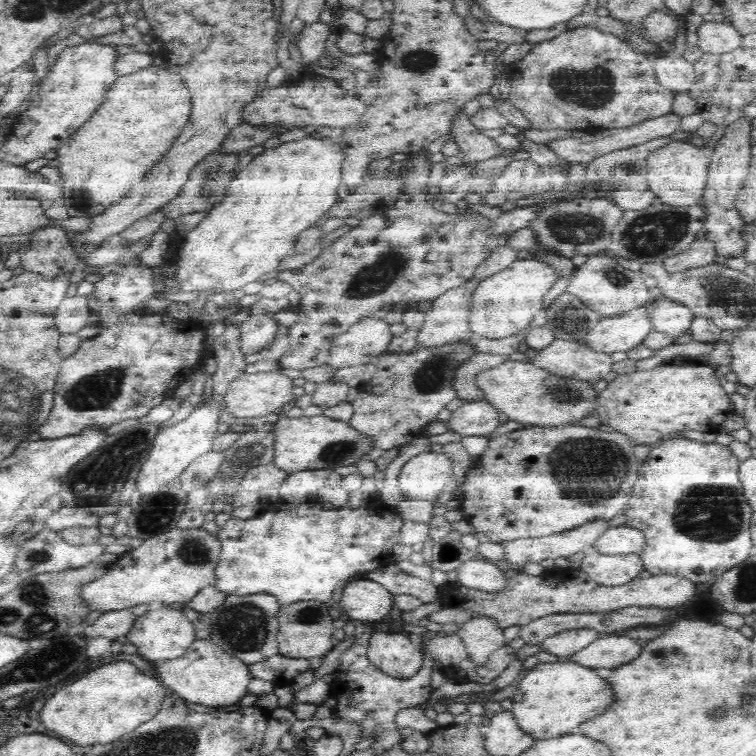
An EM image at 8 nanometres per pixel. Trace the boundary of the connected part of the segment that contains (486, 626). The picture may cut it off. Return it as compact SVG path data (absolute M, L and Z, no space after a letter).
M470 619L459 626L457 637L476 667L483 667L505 645L503 632L490 619Z

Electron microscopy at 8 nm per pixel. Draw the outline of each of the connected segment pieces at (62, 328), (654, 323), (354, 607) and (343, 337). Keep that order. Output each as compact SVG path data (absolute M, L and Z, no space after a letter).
M65 296L54 312L52 323L54 323L54 329L58 331L58 334L74 334L88 324L89 316L87 297Z
M661 296L656 299L651 298L642 309L646 311L646 317L654 331L667 332L673 337L678 337L689 330L693 314L680 303Z
M358 576L350 581L340 594L340 602L335 606L343 618L357 624L380 621L392 609L393 594L382 585Z
M383 314L363 318L352 324L346 332L335 336L327 365L337 369L374 363L386 350L392 337Z

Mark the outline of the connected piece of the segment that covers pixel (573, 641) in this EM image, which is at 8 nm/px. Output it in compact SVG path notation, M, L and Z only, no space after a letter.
M594 629L566 630L549 636L540 646L543 651L554 654L554 656L567 656L584 648L584 645L594 642L601 635Z

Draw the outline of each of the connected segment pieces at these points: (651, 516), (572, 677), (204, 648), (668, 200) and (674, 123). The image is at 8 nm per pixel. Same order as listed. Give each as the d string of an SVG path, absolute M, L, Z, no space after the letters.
M676 436L676 438L665 438L660 446L654 448L650 447L647 457L640 463L639 477L635 482L628 506L622 510L625 518L624 525L638 529L645 538L639 556L644 562L644 566L646 566L646 571L652 575L680 576L694 584L706 583L711 582L711 580L714 580L716 577L720 577L720 574L727 572L730 568L742 563L754 554L755 548L752 545L750 531L748 530L748 520L750 514L752 514L752 509L748 506L744 495L742 494L742 487L737 475L738 468L738 458L732 453L732 451L730 451L730 449L728 449L728 446L721 445L720 443L703 443Z
M572 661L538 662L518 684L511 701L510 712L520 730L534 740L546 740L568 734L572 728L582 724L582 720L604 712L612 702L612 692L608 692L608 684L604 684L596 672Z
M209 638L196 639L182 656L158 662L154 666L162 685L172 689L179 698L210 707L238 703L247 694L251 680L248 665L218 648Z
M676 140L653 150L646 156L643 165L649 189L661 198L662 203L680 207L699 205L706 184L709 155L709 150L702 150L686 140Z
M670 113L652 120L645 120L635 126L628 126L627 128L610 128L603 129L601 133L588 133L582 138L568 138L552 141L549 146L554 149L561 158L564 159L566 165L571 163L590 163L594 158L604 156L614 150L622 150L629 147L634 147L653 139L669 135L676 130L680 130L680 117Z

